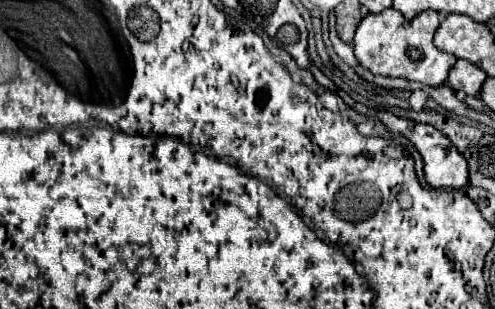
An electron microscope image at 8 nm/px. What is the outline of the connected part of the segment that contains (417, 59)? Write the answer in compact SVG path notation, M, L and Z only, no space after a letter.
M387 8L379 14L367 14L359 22L359 28L355 30L353 38L355 58L363 68L367 68L373 74L389 78L405 78L421 82L425 86L439 86L447 78L447 72L457 58L435 48L433 34L437 26L439 26L439 14L433 10L425 10L413 20L405 20L393 8Z

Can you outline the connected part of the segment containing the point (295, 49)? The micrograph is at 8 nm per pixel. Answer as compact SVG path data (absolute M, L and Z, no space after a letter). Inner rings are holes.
M303 42L303 44L299 44L299 46L289 46L287 52L295 58L297 66L311 66L311 60L309 60L309 56L307 56L307 42Z

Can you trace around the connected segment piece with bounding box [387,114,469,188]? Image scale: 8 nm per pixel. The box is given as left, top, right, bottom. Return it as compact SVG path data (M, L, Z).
M391 114L391 120L387 124L387 130L393 134L401 134L405 136L423 156L423 172L425 172L425 180L429 182L431 188L463 188L469 184L469 168L467 168L467 160L457 152L457 148L433 126L429 124L417 124L413 120L407 118L399 118L395 114Z

